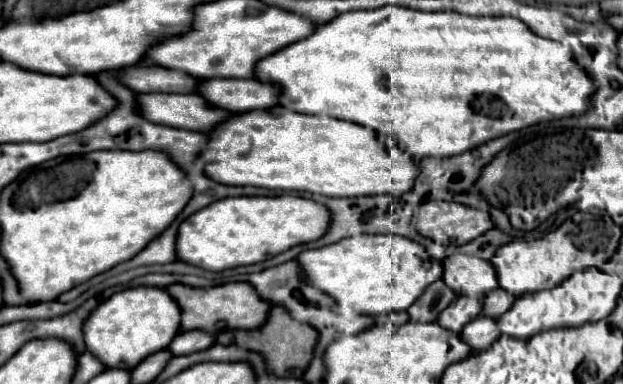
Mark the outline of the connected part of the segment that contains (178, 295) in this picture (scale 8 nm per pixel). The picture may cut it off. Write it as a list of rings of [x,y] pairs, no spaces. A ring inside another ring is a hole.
[[[177,283],[165,287],[165,291],[181,307],[181,331],[201,329],[205,333],[217,335],[223,329],[253,329],[265,323],[269,311],[269,303],[265,303],[249,283],[227,283],[207,289],[195,289]]]

